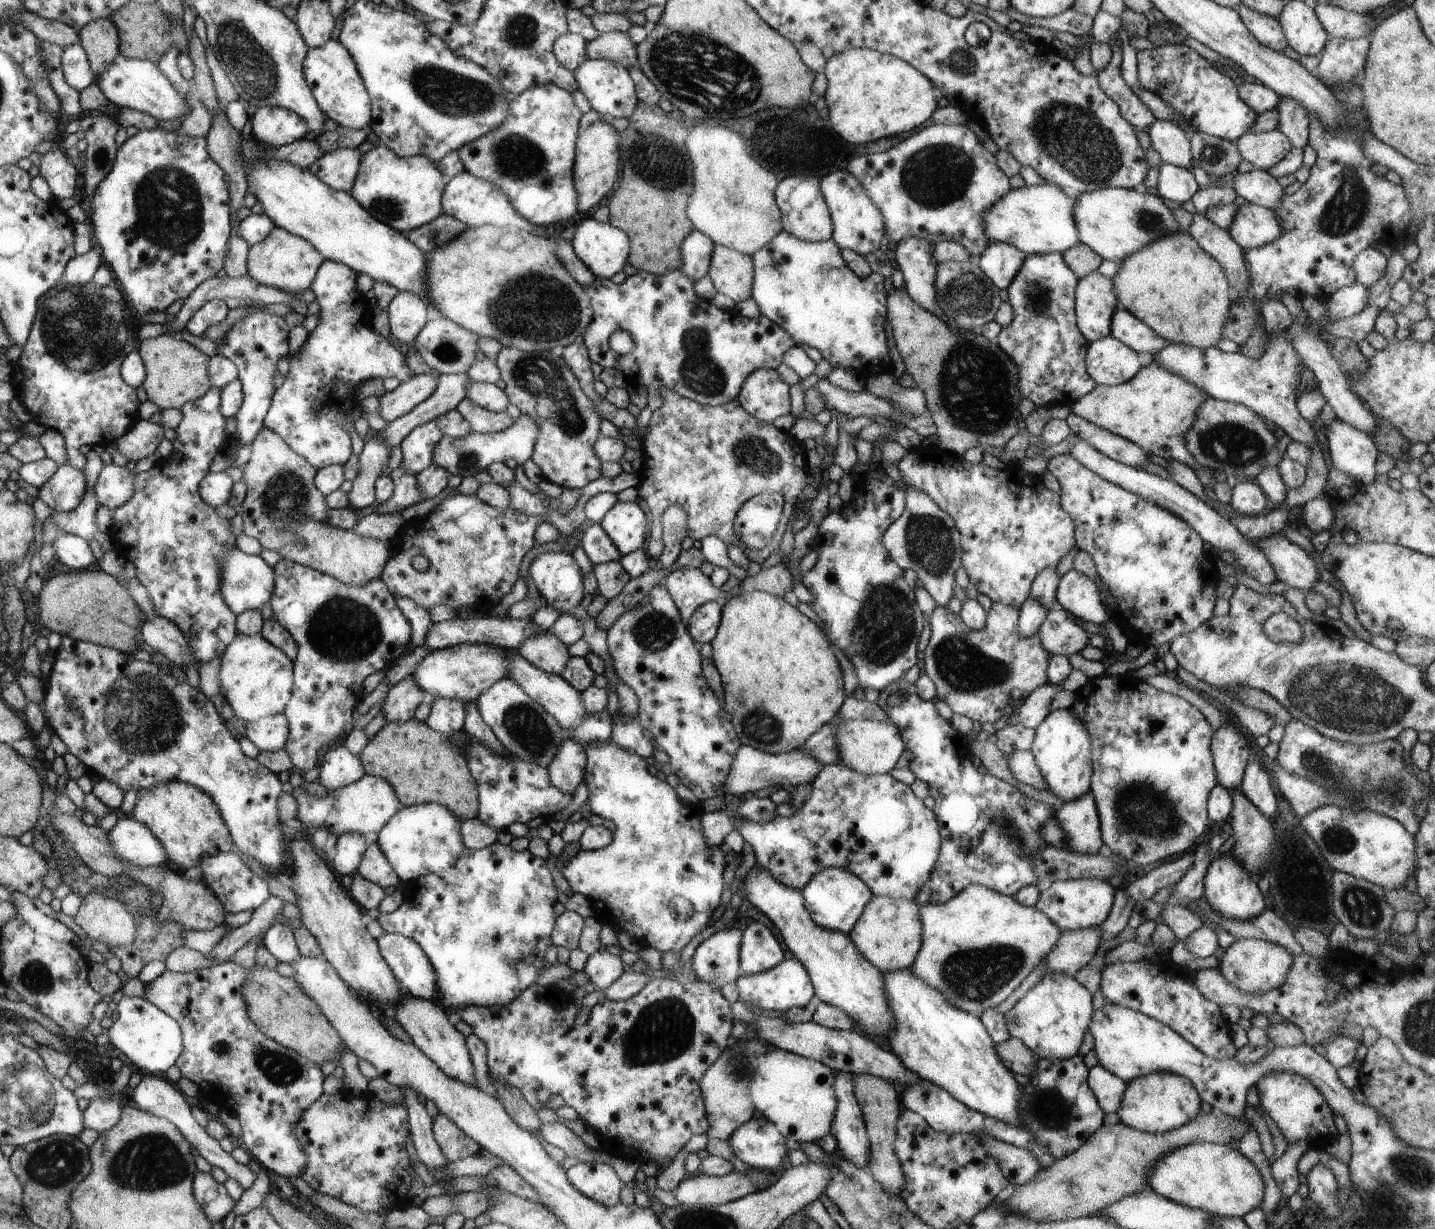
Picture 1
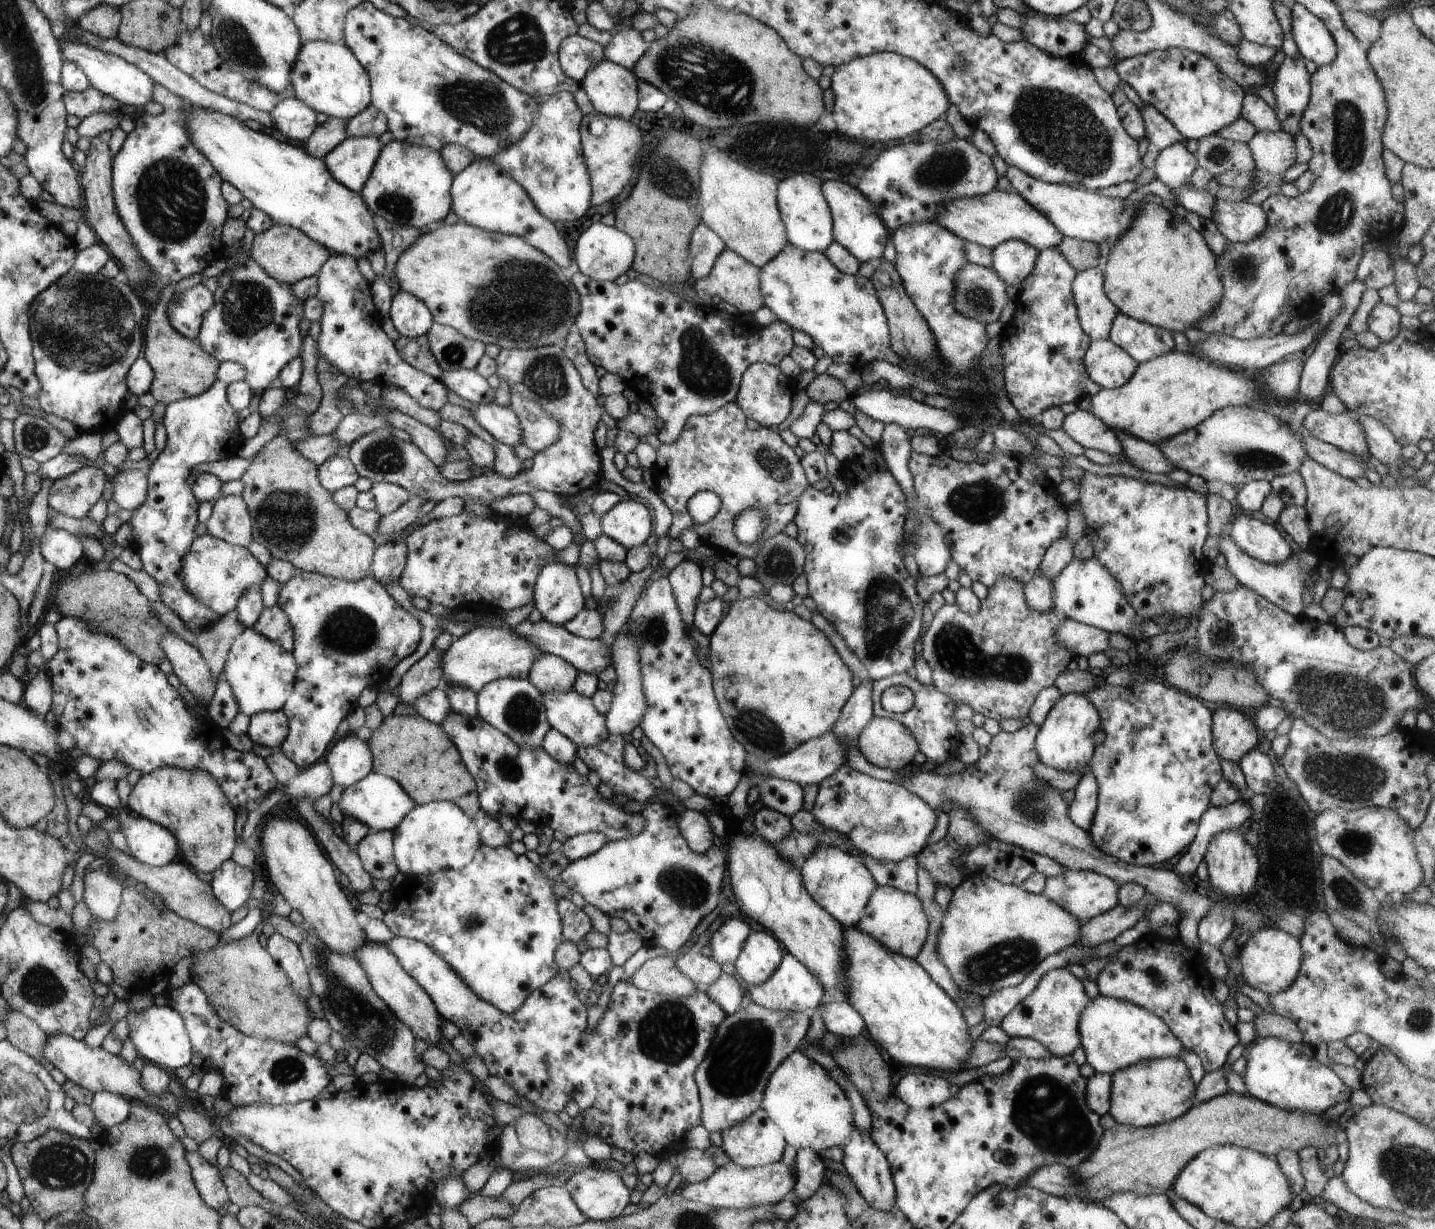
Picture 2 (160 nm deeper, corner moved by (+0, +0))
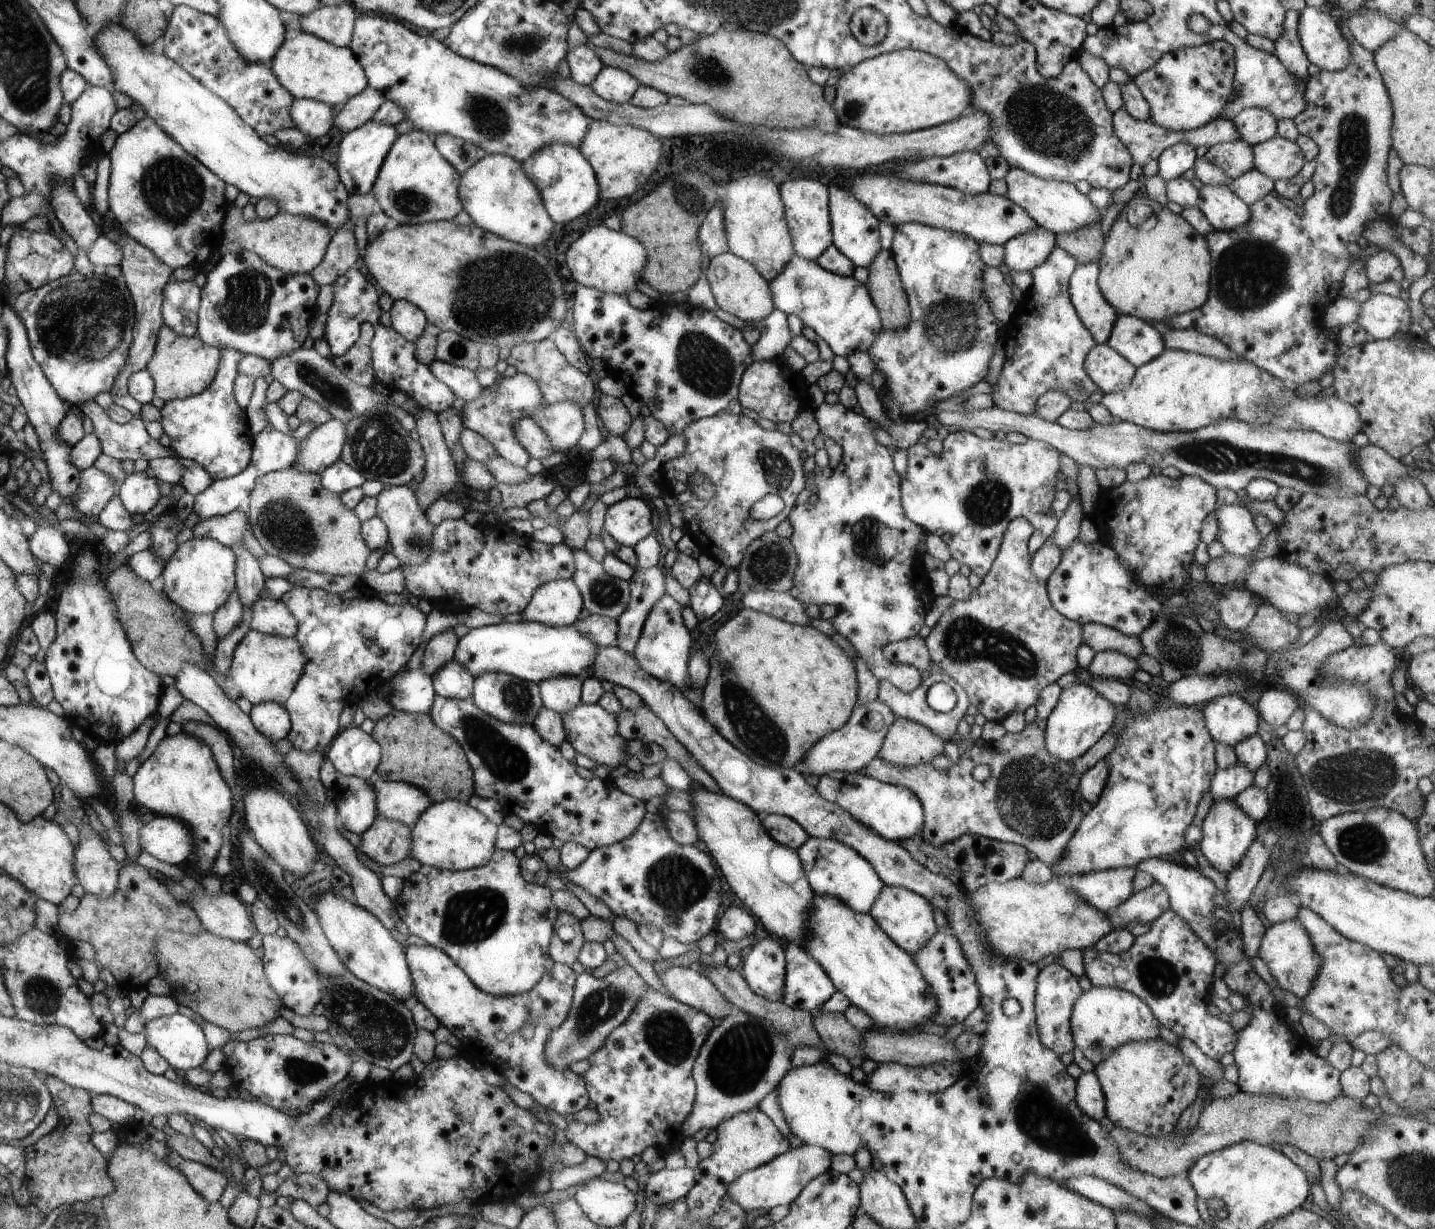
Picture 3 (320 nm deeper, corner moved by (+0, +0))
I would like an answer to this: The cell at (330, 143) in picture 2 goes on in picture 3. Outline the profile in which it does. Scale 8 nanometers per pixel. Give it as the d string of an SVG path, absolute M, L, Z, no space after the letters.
M368 87L361 95L354 96L343 104L339 109L337 120L334 120L334 126L338 126L339 134L348 134L366 124L372 118L372 114L386 101L382 92Z

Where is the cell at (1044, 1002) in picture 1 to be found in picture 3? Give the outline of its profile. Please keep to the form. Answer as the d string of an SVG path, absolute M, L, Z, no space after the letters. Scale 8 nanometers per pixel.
M1058 963L1047 965L1037 976L1035 1021L1039 1037L1041 1043L1058 1056L1069 1053L1075 1046L1071 1033L1070 1019L1074 1003L1083 993L1078 979L1067 968Z

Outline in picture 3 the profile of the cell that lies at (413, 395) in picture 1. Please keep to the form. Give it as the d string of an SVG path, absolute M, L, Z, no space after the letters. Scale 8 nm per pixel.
M330 419L318 425L316 430L300 441L300 454L294 462L298 472L314 472L320 475L331 464L340 459L346 442L346 425L338 419Z

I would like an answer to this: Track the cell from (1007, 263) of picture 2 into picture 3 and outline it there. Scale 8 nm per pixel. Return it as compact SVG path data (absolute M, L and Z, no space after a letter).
M1038 225L1007 240L1004 245L1003 267L1011 270L1034 270L1057 247L1056 235Z

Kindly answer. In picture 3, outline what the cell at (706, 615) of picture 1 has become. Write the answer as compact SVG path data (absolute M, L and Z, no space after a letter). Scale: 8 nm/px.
M702 576L697 583L687 589L690 595L689 606L700 622L712 618L722 608L724 598L712 585L710 578Z

